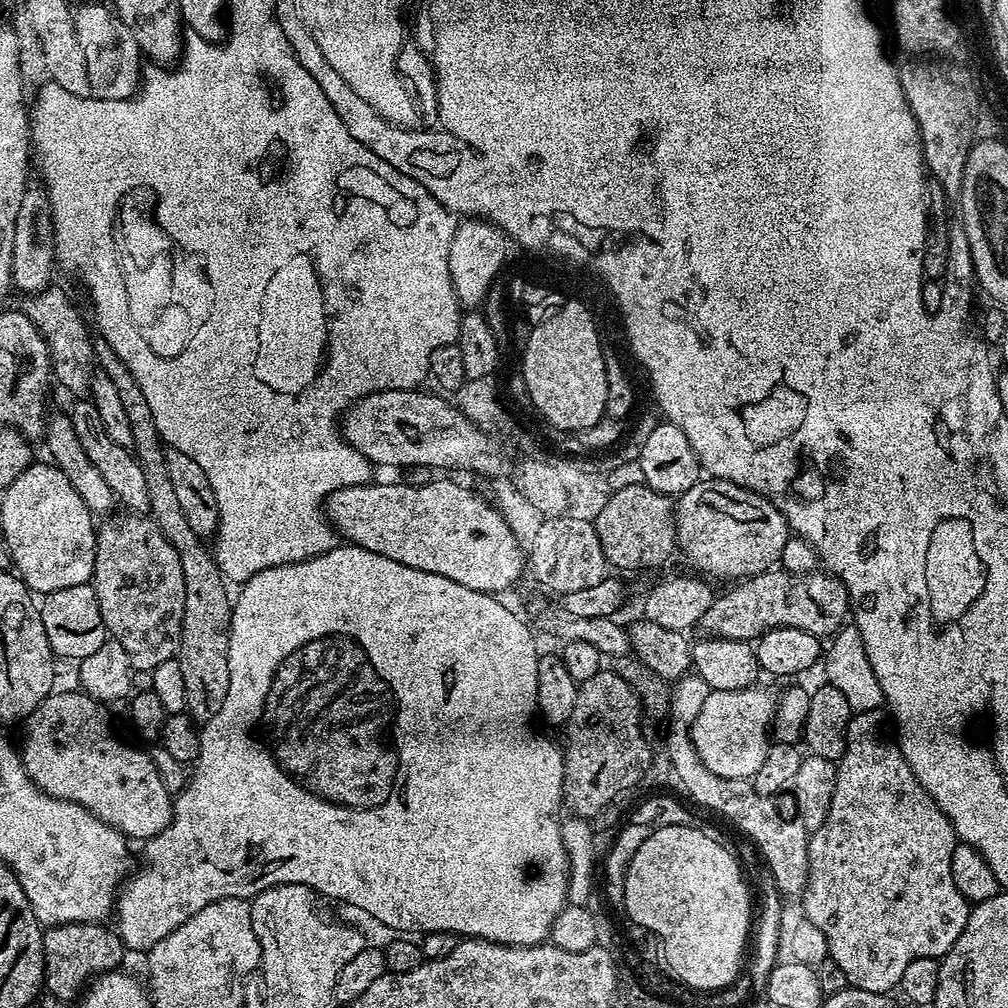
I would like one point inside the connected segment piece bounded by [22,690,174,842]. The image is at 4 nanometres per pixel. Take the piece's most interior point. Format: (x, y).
(71, 752)

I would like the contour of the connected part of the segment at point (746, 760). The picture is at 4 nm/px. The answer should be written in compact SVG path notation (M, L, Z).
M761 686L746 690L709 691L698 718L692 723L692 741L698 758L714 774L722 779L752 779L765 762L770 747L774 712L777 699Z

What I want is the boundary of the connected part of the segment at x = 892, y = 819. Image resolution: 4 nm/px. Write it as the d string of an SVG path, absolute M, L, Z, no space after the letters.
M877 710L855 713L848 724L848 749L836 766L834 798L830 802L830 814L826 814L826 822L822 822L817 832L811 833L808 842L808 886L804 889L802 897L804 903L802 916L803 919L814 922L814 926L818 926L822 934L826 934L830 960L842 970L851 987L891 993L899 985L906 966L910 966L914 958L943 958L952 949L954 942L958 942L966 926L970 905L968 899L958 890L958 886L954 886L954 874L950 874L950 857L954 855L958 843L956 832L946 818L946 814L942 814L942 810L934 802L934 798L930 798L922 782L914 778L914 770L910 770L906 758L900 753L899 743L893 742L890 736L888 741L888 736L884 733L884 720L886 724L885 713Z

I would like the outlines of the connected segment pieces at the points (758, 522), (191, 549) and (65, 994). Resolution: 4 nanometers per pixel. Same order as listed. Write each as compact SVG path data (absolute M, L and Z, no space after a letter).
M701 478L675 501L674 519L679 551L684 551L685 558L700 571L697 573L708 578L717 576L720 580L728 580L727 582L747 580L750 576L757 576L759 572L769 571L779 561L782 546L786 546L790 539L786 518L770 501L729 480Z
M93 339L92 348L99 371L105 372L110 382L114 382L114 390L118 390L118 398L122 398L122 407L126 409L126 419L130 422L130 430L134 434L132 450L142 466L142 474L146 474L146 494L150 494L150 518L162 530L166 542L174 546L182 562L186 598L176 659L182 669L182 678L185 679L186 711L196 723L205 724L221 710L229 689L228 630L232 600L226 592L227 585L220 573L220 567L216 565L215 555L210 553L209 547L207 550L205 541L194 532L186 520L186 515L182 514L181 504L177 501L176 491L167 473L167 463L164 461L166 445L160 438L154 414L150 414L150 402L146 402L146 394L142 394L142 386L134 382L134 374L126 370L126 364L118 358L118 354L114 354L114 350L110 350L105 340Z
M107 923L58 924L44 934L44 979L53 996L65 1002L75 1001L97 974L114 972L121 967L126 949L120 936Z

